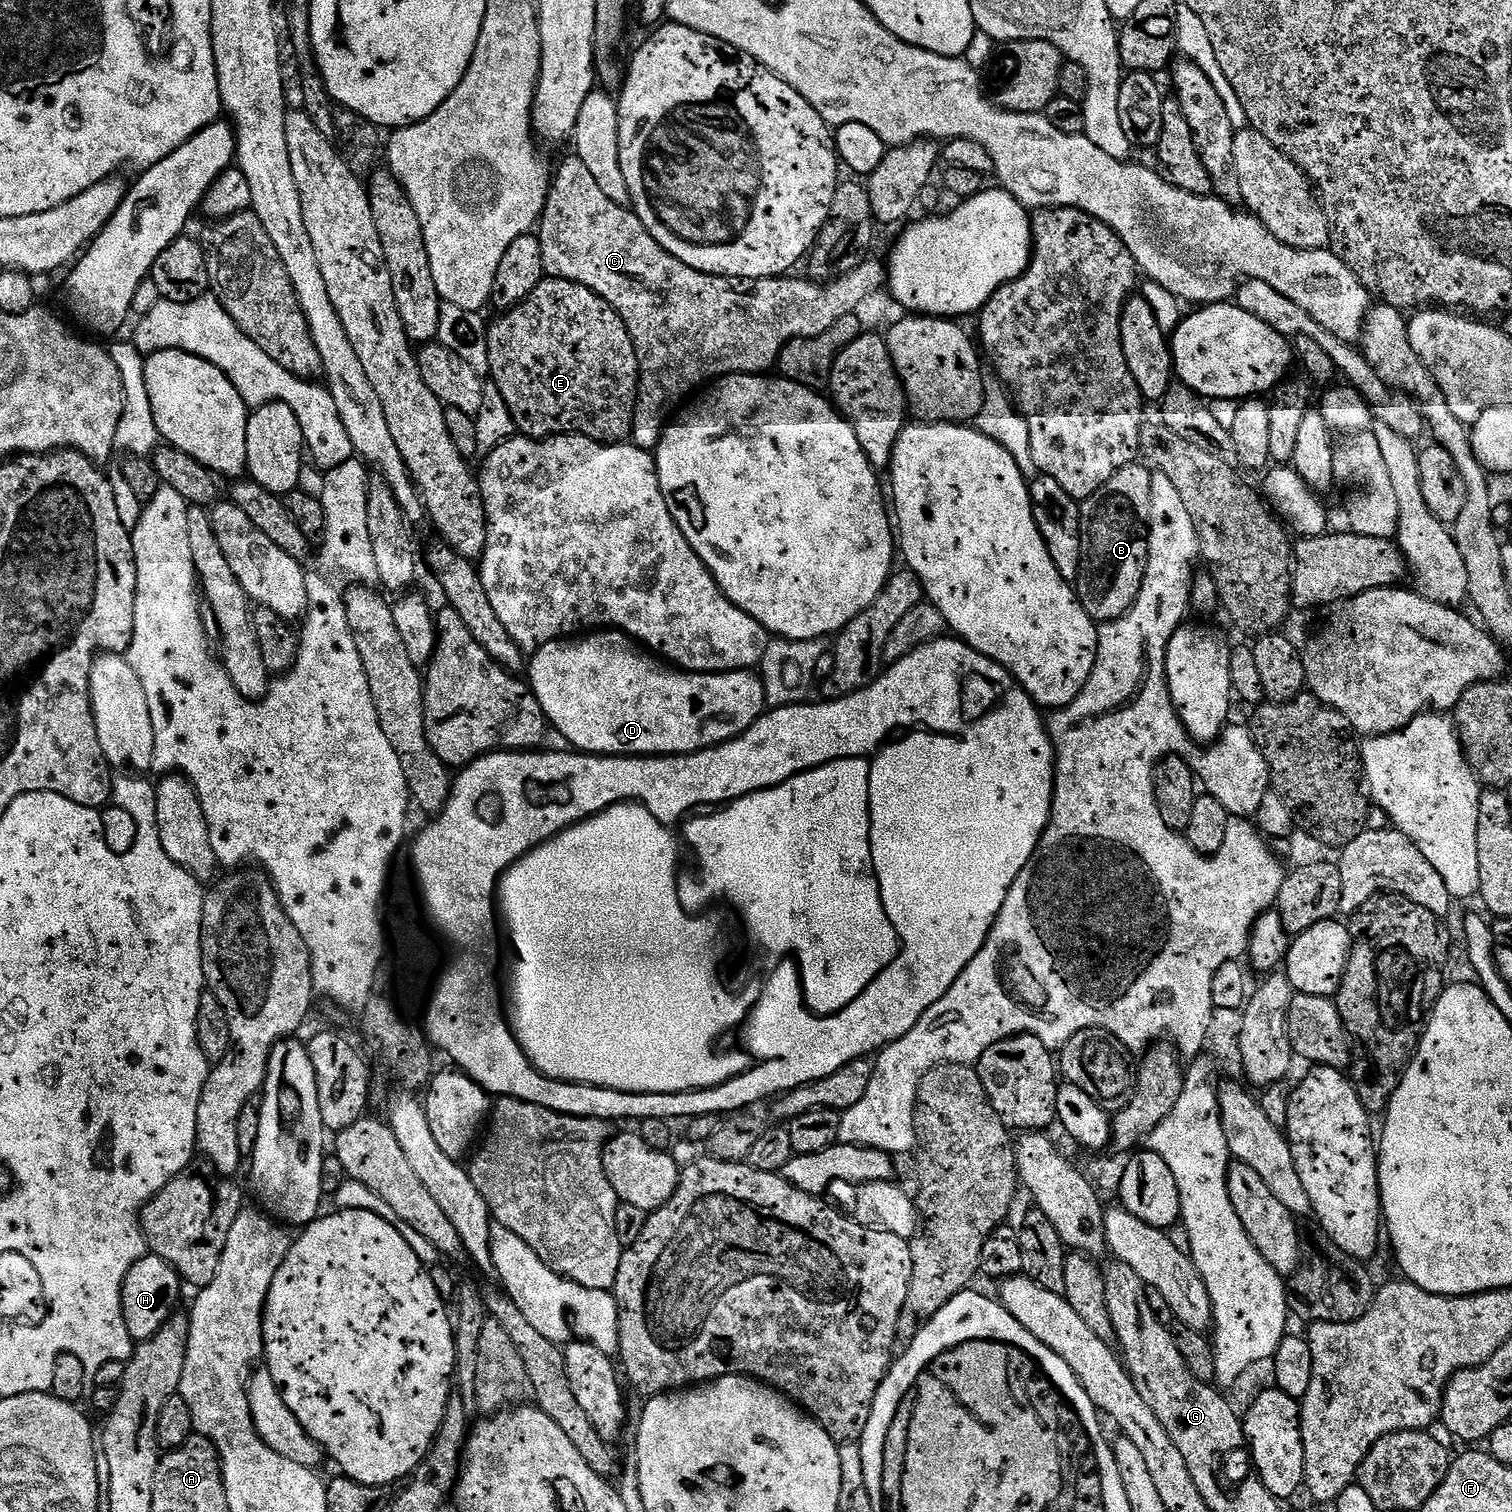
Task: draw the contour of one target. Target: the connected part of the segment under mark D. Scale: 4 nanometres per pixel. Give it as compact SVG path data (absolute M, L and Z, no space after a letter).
M596 630L579 638L550 642L531 657L530 672L531 668L530 687L542 706L547 723L559 730L573 749L584 754L687 756L690 752L714 748L741 736L766 711L764 681L755 671L677 670L665 666L653 653L619 630Z

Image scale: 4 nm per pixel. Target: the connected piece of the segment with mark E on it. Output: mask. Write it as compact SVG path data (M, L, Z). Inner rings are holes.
M544 279L518 306L507 309L496 321L488 324L488 372L496 383L495 391L509 407L516 431L533 440L547 440L549 436L585 436L599 444L623 444L632 435L632 415L636 405L636 387L640 381L640 367L626 326L612 307L601 296L573 280Z

